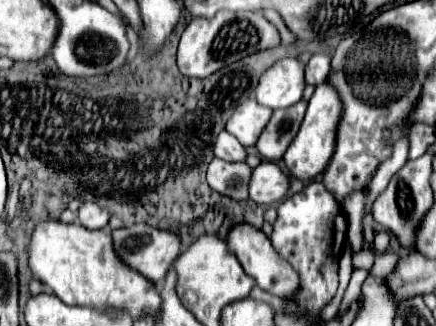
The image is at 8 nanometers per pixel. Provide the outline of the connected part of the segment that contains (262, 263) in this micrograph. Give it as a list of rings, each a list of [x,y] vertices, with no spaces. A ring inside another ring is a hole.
[[[238,223],[228,233],[228,249],[236,253],[236,259],[244,267],[244,271],[256,281],[256,285],[272,295],[292,295],[298,289],[298,273],[284,261],[272,247],[270,239],[250,223]]]

